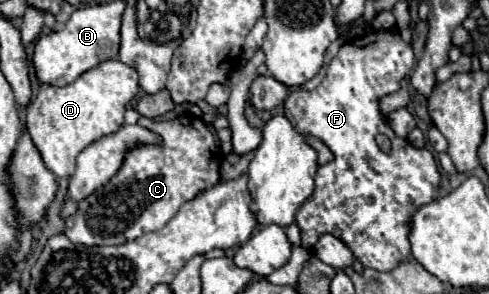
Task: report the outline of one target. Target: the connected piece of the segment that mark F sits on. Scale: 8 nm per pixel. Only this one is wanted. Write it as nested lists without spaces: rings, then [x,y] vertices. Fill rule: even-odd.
[[[396,29],[374,31],[366,37],[372,39],[368,39],[364,45],[344,43],[340,47],[338,55],[328,65],[326,77],[314,91],[296,89],[284,99],[284,113],[294,123],[294,127],[300,133],[310,133],[322,139],[334,153],[334,161],[318,167],[314,193],[298,209],[296,223],[302,231],[304,249],[310,251],[322,233],[332,233],[352,249],[364,267],[372,267],[376,271],[392,271],[398,263],[410,257],[410,219],[418,207],[434,201],[440,189],[440,173],[432,151],[418,151],[406,139],[396,137],[384,115],[378,111],[380,99],[398,91],[400,81],[412,71],[416,61],[412,47],[402,41]],[[376,133],[384,133],[390,139],[392,149],[388,153],[378,149],[374,141]]]

